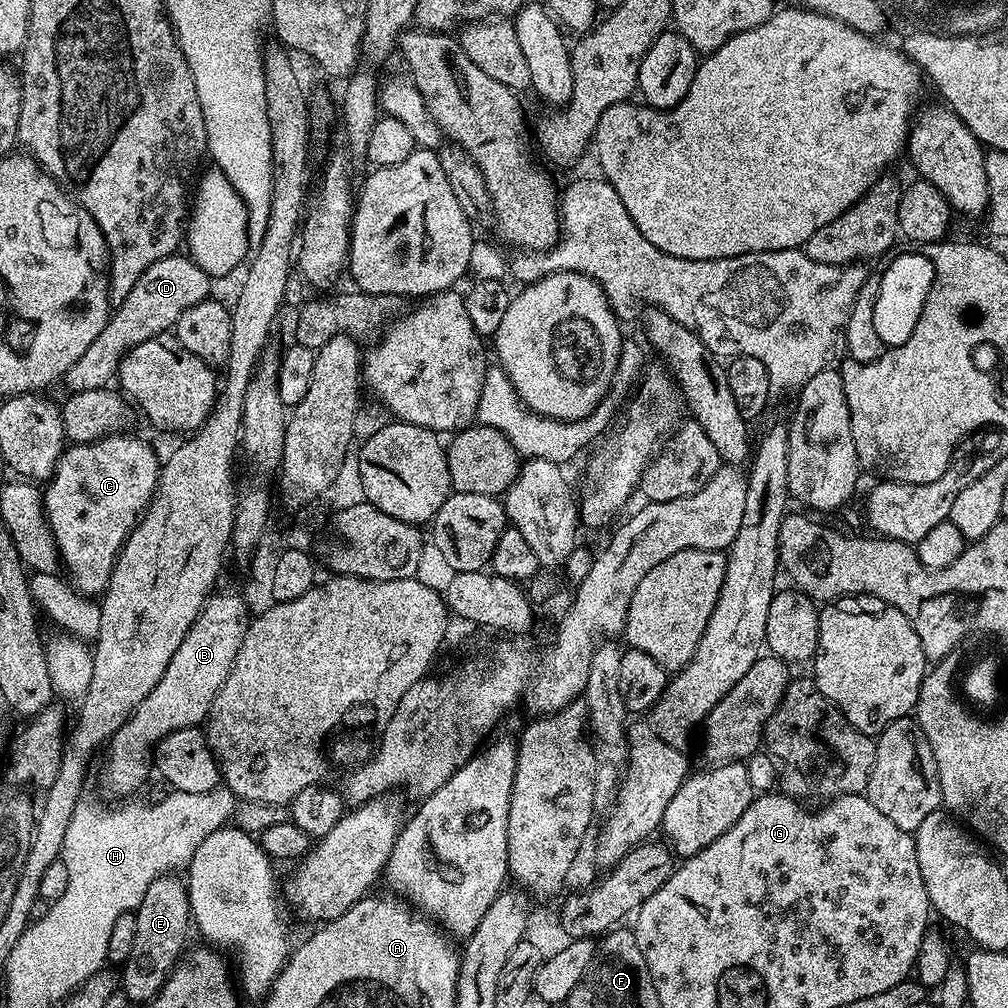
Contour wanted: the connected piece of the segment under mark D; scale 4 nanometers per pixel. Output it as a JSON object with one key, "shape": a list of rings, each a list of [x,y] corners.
{"shape":[[[184,254],[167,256],[154,262],[154,266],[146,266],[138,282],[134,282],[130,294],[126,294],[126,298],[115,305],[106,326],[102,326],[102,334],[90,342],[90,350],[86,350],[86,354],[82,354],[82,358],[78,358],[78,362],[66,370],[62,384],[68,387],[69,393],[98,390],[111,385],[119,373],[125,354],[134,350],[134,346],[175,329],[178,318],[184,311],[213,295],[212,284],[213,277],[206,275]]]}

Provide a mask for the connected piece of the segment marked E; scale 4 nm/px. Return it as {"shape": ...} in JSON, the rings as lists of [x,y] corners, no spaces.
{"shape":[[[179,875],[159,876],[146,890],[142,902],[134,913],[138,930],[134,938],[134,950],[122,965],[122,992],[125,992],[136,1006],[152,1000],[160,987],[168,981],[168,974],[185,951],[184,939],[193,923],[188,897],[188,885]]]}

